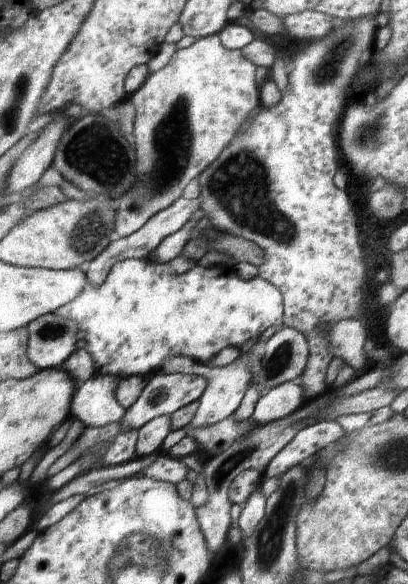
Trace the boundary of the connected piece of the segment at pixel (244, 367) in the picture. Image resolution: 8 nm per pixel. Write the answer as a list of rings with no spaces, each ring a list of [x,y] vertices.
[[[268,329],[258,337],[258,341],[250,347],[250,351],[244,351],[236,362],[230,363],[224,367],[210,367],[200,362],[194,362],[193,359],[186,356],[172,355],[166,361],[162,361],[160,365],[156,365],[156,370],[152,375],[160,375],[161,373],[171,373],[179,371],[180,373],[191,373],[193,376],[198,375],[206,379],[206,389],[198,399],[198,409],[190,422],[190,427],[208,427],[214,425],[228,416],[232,416],[238,409],[244,394],[248,391],[252,376],[255,374],[256,369],[259,367],[259,361],[262,359],[266,351],[268,340],[277,331]]]

